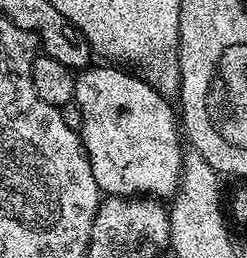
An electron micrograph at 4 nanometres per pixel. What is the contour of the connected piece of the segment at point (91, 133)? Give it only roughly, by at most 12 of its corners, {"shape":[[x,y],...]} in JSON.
{"shape":[[95,63],[74,100],[97,187],[174,198],[176,106],[134,72]]}

